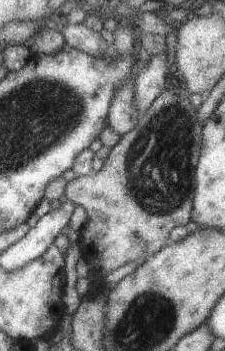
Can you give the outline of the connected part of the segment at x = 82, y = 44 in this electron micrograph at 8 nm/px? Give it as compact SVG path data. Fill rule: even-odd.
M63 21L63 30L61 31L66 44L75 47L79 51L85 51L87 55L103 55L110 46L99 32L89 29L84 24L72 25Z

